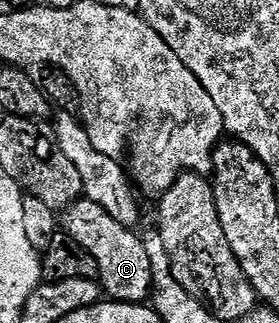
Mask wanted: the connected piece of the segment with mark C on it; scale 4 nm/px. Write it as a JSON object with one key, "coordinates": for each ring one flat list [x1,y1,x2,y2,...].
{"coordinates":[[87,199,75,201,69,209,63,210,62,217,64,217,63,232,78,239,78,243,82,243,82,247,86,247,86,251,90,251,90,255,94,255,94,263,98,263,100,272,98,280,103,292,111,300,142,305,151,298,152,264,150,255,146,255,143,240,139,236,136,238,137,234,133,230,118,223,118,219,112,218,111,215,106,215,106,211,102,211,102,207,98,207,98,203]]}

